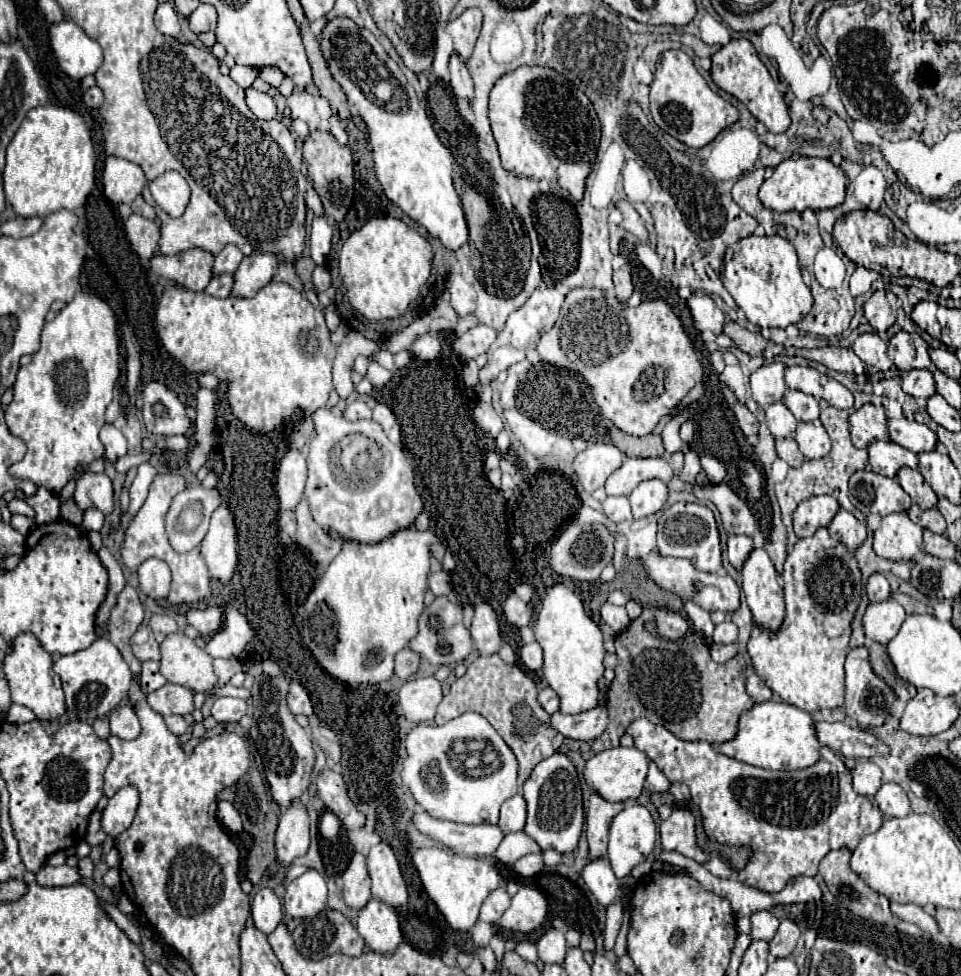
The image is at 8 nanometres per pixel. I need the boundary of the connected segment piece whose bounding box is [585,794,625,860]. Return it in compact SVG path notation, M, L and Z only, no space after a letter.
M591 794L587 808L585 836L589 842L589 860L603 858L607 854L607 836L611 820L625 808L625 804L611 804L599 794Z

